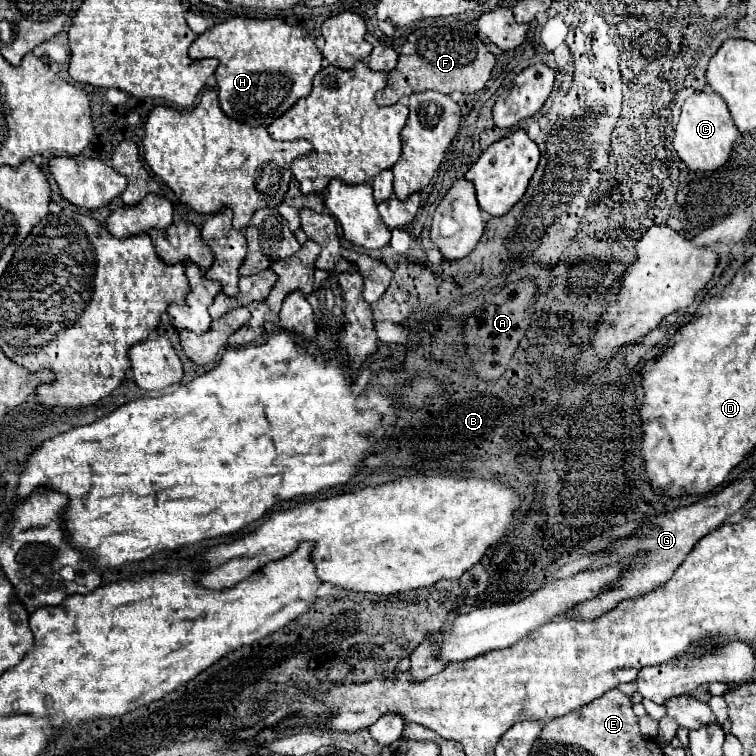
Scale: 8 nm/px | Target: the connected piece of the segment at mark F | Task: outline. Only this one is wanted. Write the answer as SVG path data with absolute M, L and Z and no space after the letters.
M428 26L412 32L406 44L400 48L400 58L396 68L388 74L388 84L378 92L378 106L392 106L402 98L408 98L414 92L424 90L440 90L442 94L452 92L476 92L482 90L490 78L494 68L494 54L488 52L484 42L468 32L444 28L444 26Z

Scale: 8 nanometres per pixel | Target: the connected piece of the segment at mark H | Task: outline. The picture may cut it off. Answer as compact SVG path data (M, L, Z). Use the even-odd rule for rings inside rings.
M232 18L200 34L188 52L190 58L216 58L220 64L216 68L218 98L220 108L228 118L244 122L248 126L270 126L278 116L282 116L292 104L308 96L312 90L312 78L322 68L322 54L314 40L300 26L290 26L278 20L254 20L254 18Z

